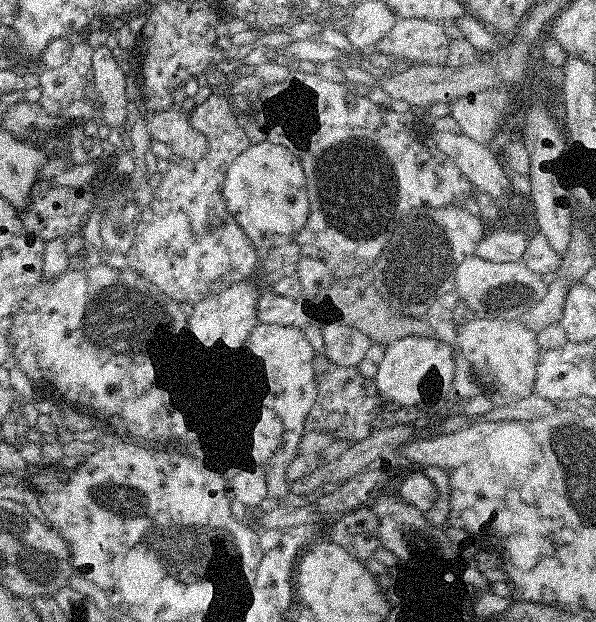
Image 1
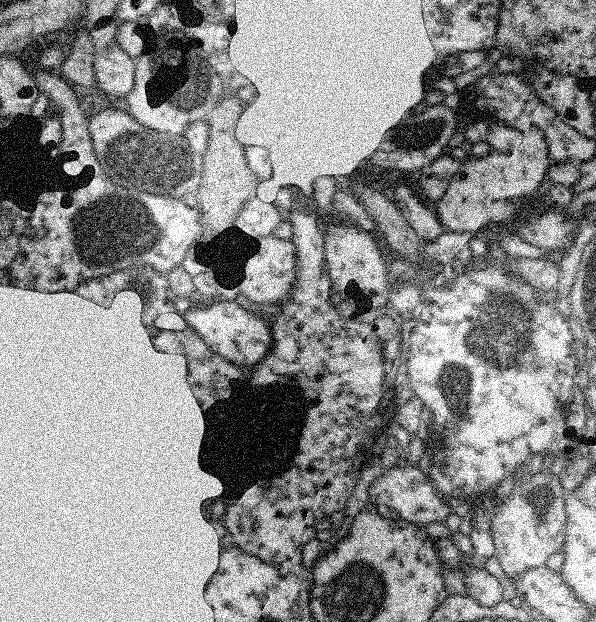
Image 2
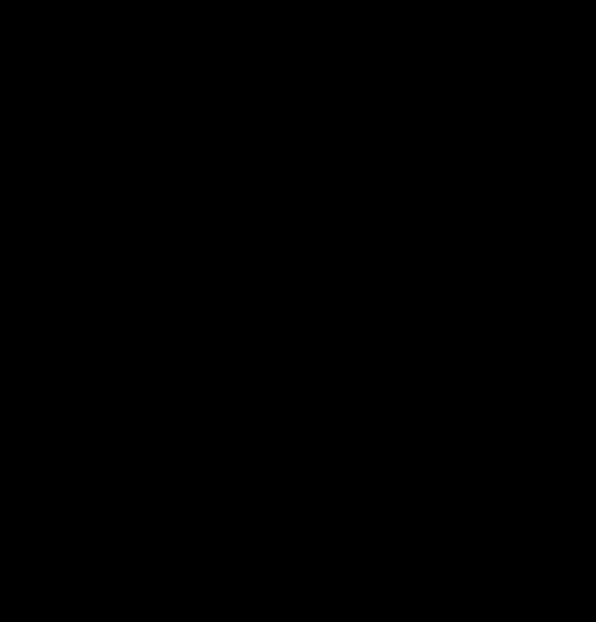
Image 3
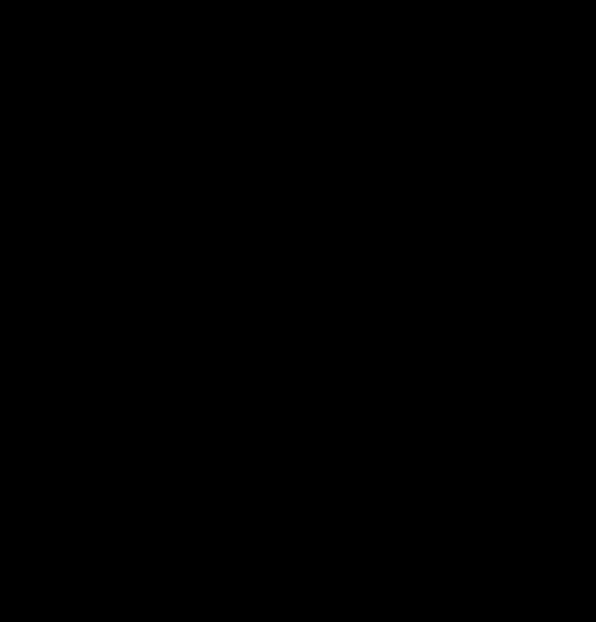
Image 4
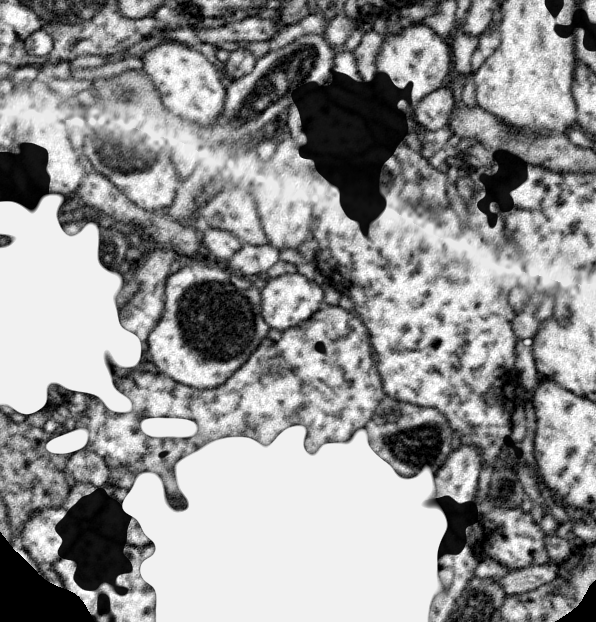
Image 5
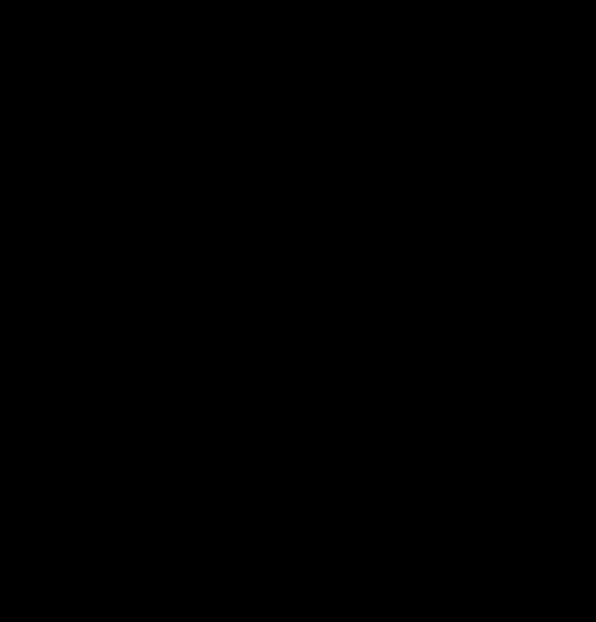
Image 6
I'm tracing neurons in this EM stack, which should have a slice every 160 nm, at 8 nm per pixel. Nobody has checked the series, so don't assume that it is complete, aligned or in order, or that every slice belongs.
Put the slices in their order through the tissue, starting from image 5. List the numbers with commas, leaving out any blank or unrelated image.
5, 2, 1

